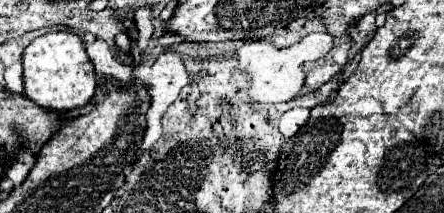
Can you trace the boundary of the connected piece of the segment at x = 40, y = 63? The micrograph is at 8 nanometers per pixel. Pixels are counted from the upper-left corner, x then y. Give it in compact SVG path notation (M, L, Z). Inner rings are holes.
M71 31L45 33L27 45L23 53L23 93L35 105L53 111L77 109L95 95L95 87L95 71L79 35Z

